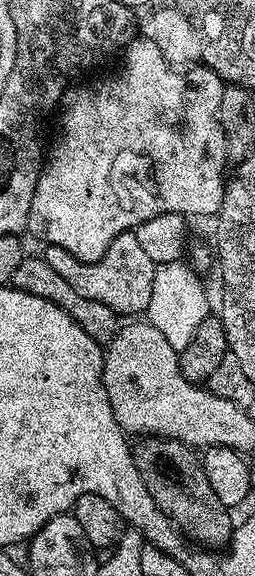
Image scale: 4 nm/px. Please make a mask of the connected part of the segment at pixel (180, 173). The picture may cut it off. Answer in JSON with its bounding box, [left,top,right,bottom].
[27,37,228,263]

